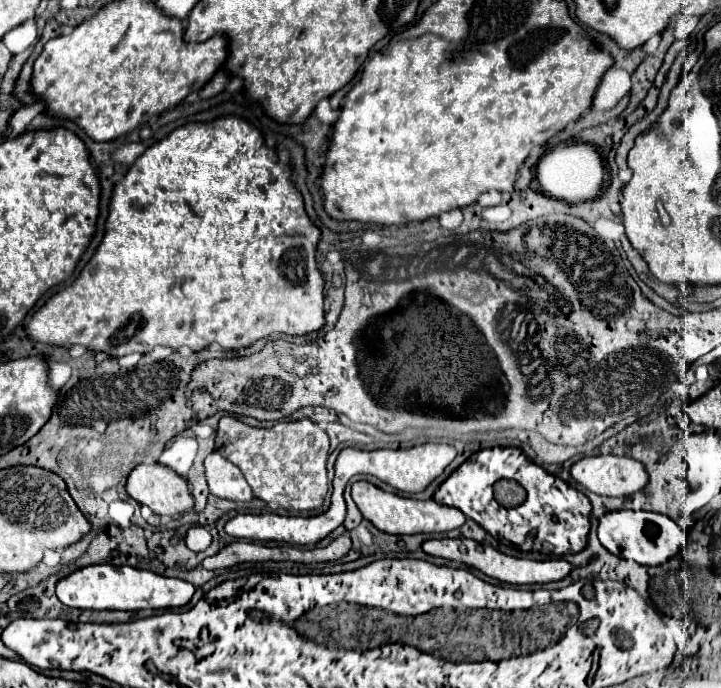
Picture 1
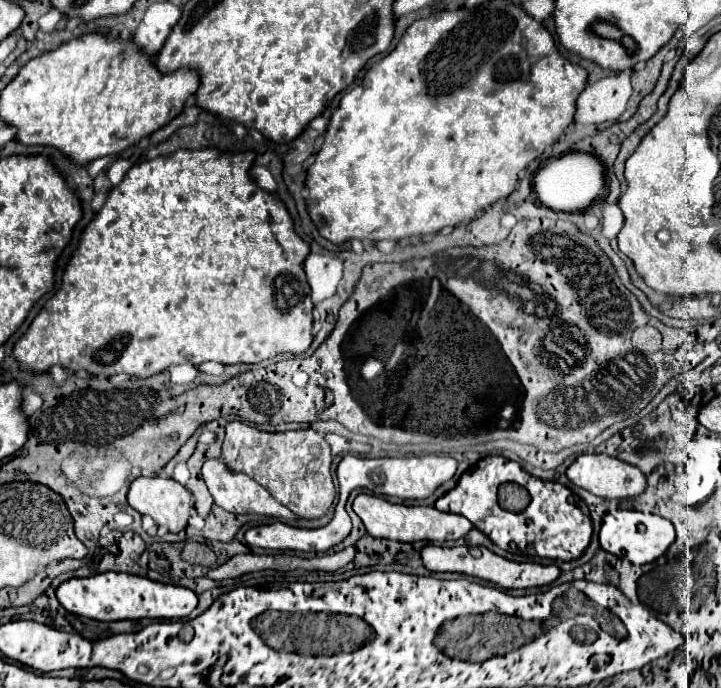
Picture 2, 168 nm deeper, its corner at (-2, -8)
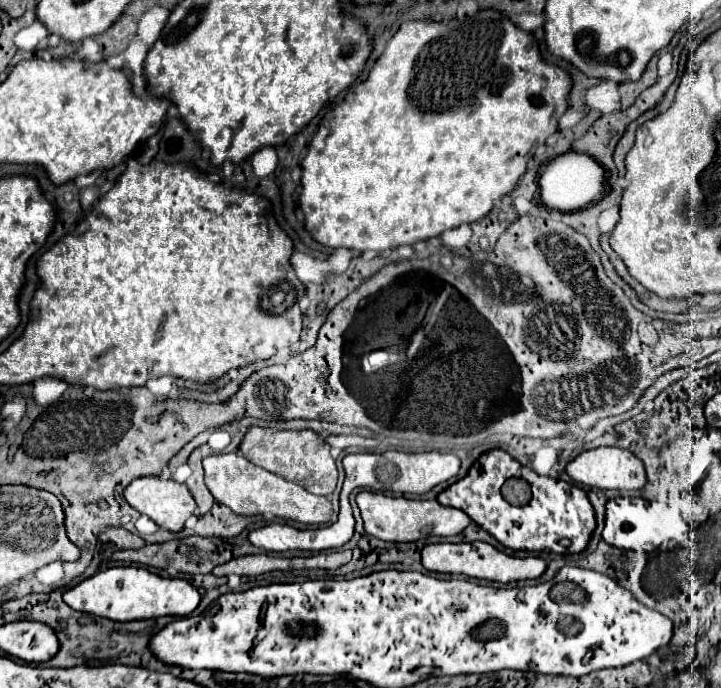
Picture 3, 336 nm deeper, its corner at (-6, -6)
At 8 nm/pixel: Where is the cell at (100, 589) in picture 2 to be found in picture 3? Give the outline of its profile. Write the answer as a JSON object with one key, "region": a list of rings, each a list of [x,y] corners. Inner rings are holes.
{"region":[[[112,567],[98,571],[90,579],[84,579],[76,587],[64,593],[64,603],[76,611],[106,617],[112,621],[136,621],[156,617],[186,617],[198,603],[200,593],[184,579],[168,579],[154,575],[140,567]]]}

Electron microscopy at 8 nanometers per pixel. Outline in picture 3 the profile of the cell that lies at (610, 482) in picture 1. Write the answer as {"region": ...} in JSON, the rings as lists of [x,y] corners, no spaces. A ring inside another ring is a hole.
{"region":[[[598,447],[598,449],[582,451],[576,459],[572,459],[566,465],[566,473],[578,483],[598,489],[642,489],[646,485],[644,463],[628,449],[620,449],[620,447]]]}

